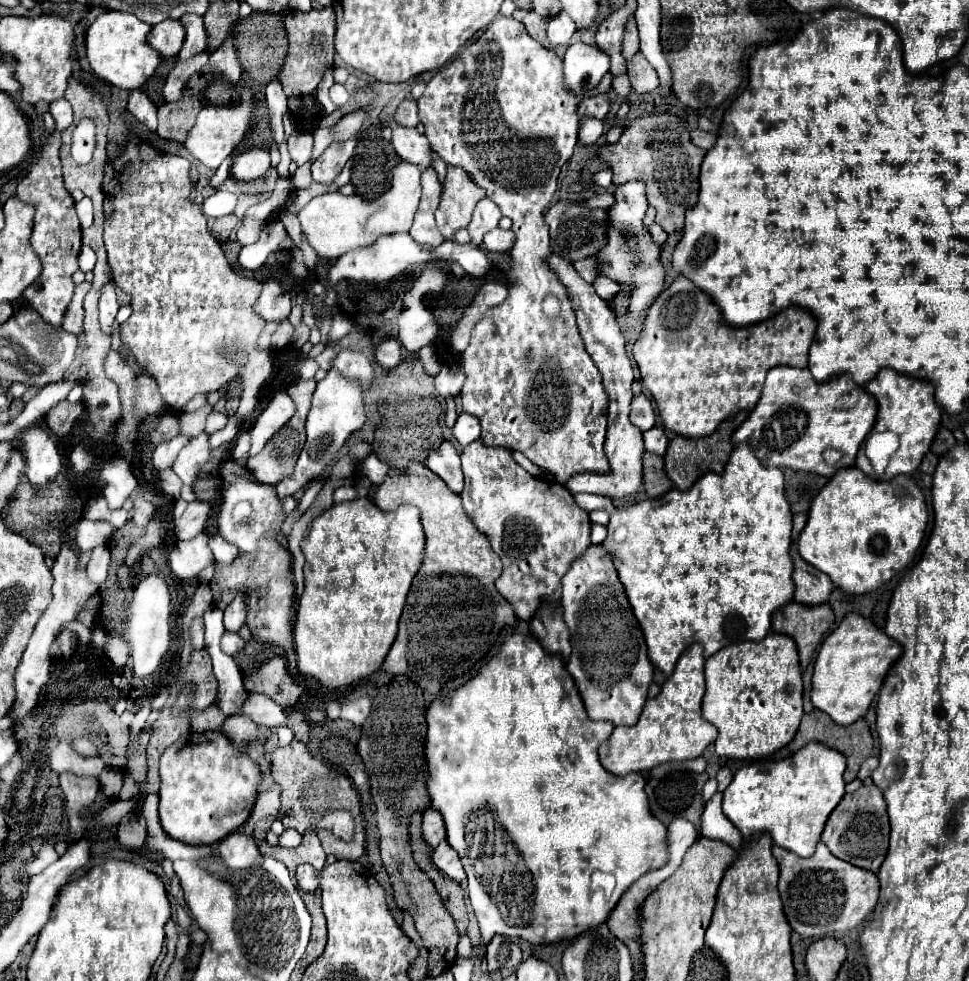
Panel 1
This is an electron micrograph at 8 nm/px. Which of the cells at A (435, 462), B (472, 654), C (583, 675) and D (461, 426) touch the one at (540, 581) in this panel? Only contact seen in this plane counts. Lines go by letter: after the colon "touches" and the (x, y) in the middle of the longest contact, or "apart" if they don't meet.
A: touches (462, 473)
B: touches (494, 552)
C: touches (566, 572)
D: touches (471, 442)

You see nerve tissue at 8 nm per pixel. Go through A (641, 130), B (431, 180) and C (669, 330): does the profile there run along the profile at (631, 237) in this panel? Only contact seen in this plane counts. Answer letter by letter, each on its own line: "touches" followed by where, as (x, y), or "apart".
A: touches (645, 187)
B: apart
C: touches (648, 309)

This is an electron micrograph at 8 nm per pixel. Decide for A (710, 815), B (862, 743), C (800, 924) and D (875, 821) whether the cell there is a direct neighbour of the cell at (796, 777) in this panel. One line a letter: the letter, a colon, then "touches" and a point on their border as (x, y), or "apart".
A: touches (728, 817)
B: touches (828, 746)
C: touches (795, 852)
D: touches (830, 815)

